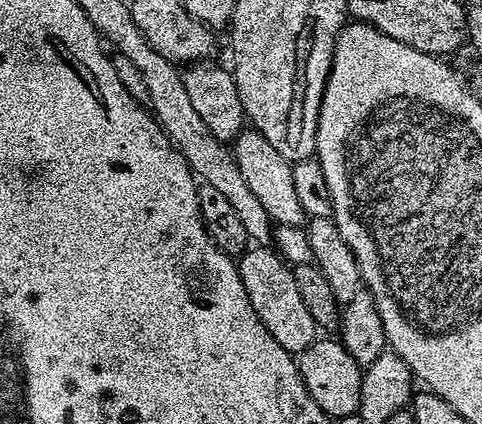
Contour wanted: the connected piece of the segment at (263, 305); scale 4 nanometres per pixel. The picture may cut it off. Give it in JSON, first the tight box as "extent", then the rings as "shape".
{"extent":[237,246,317,354],"shape":[[[251,246],[237,260],[241,282],[245,286],[245,294],[257,310],[257,318],[273,334],[273,338],[286,352],[298,354],[303,352],[317,339],[317,325],[313,314],[309,314],[309,306],[297,291],[297,282],[292,265],[288,264],[274,247]]]}

